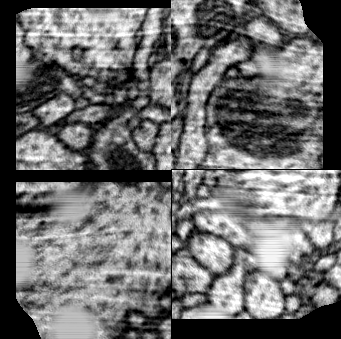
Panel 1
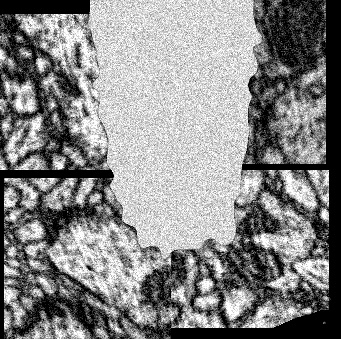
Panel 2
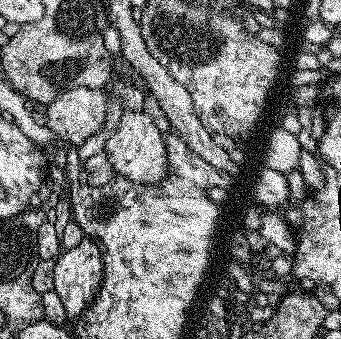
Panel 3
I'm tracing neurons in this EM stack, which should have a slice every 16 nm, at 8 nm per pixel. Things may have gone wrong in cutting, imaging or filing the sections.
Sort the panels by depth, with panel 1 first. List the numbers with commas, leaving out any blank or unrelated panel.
1, 3, 2

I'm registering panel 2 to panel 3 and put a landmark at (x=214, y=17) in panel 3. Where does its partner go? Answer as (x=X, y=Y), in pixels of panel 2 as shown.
(x=154, y=324)

